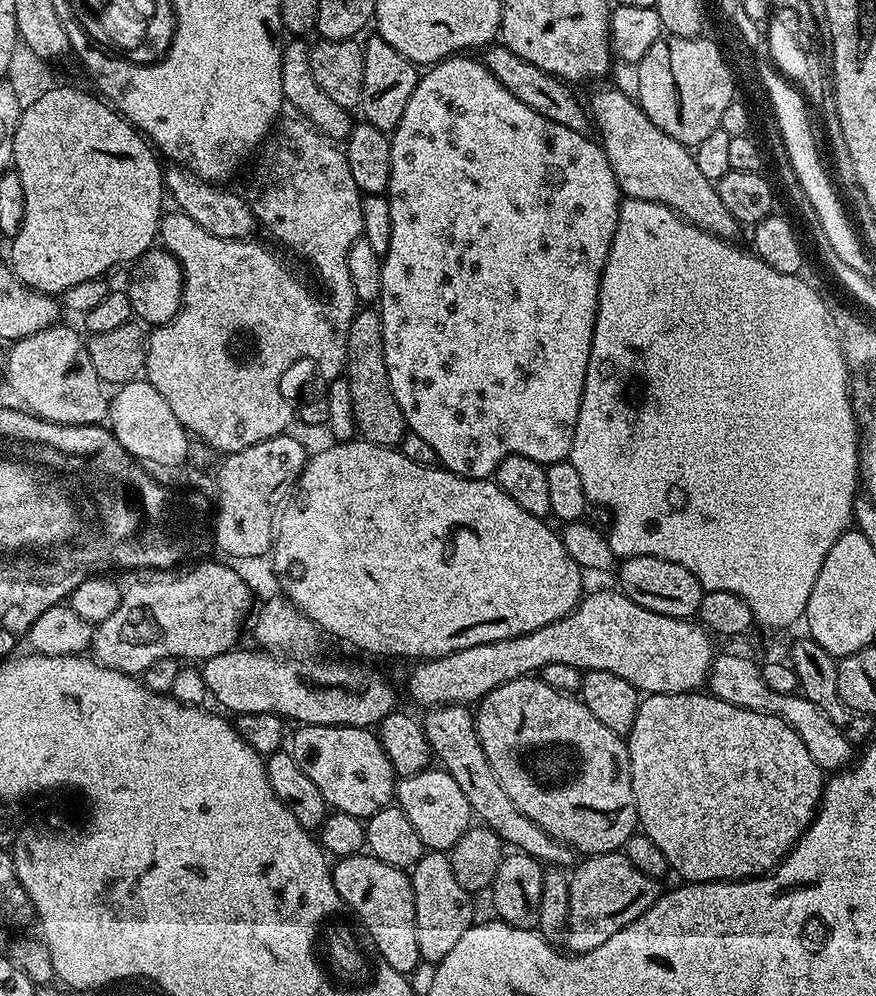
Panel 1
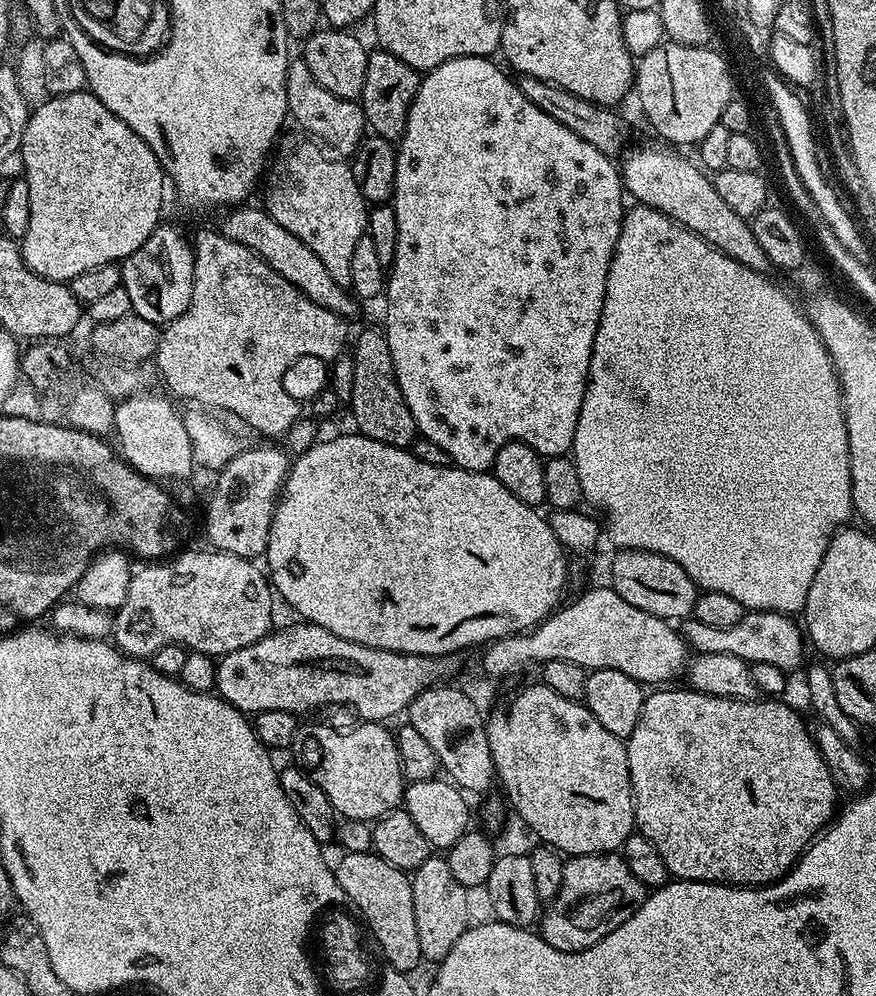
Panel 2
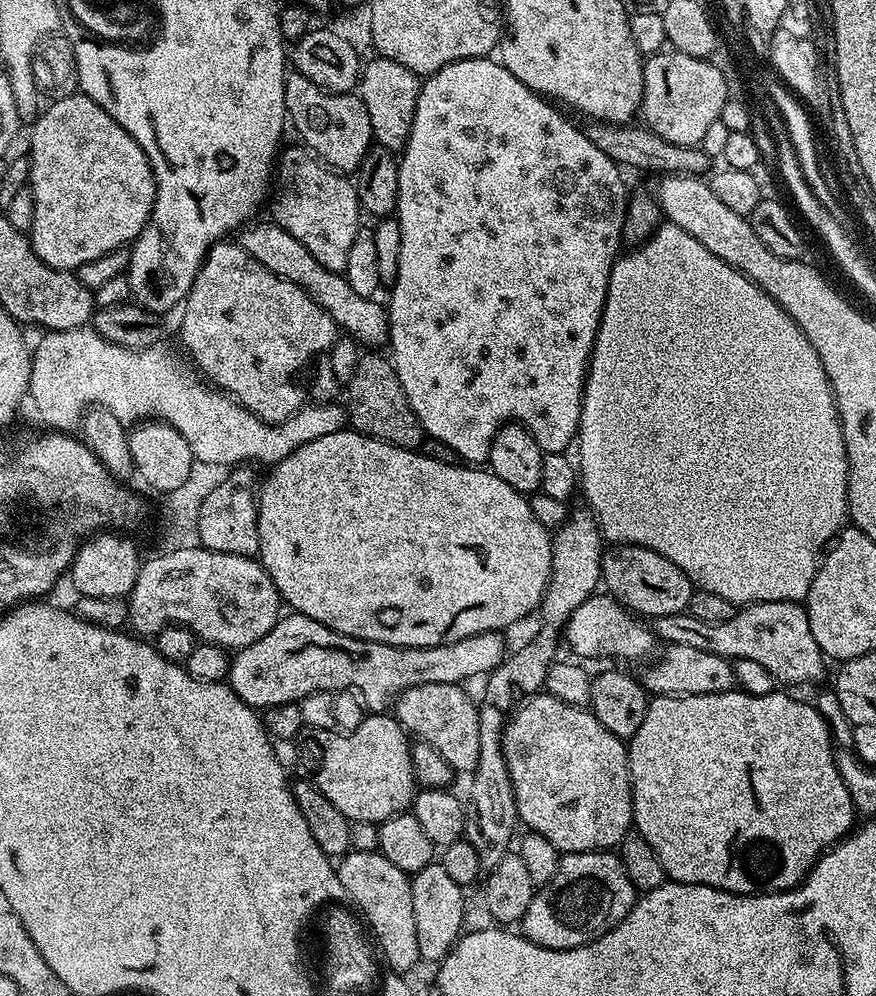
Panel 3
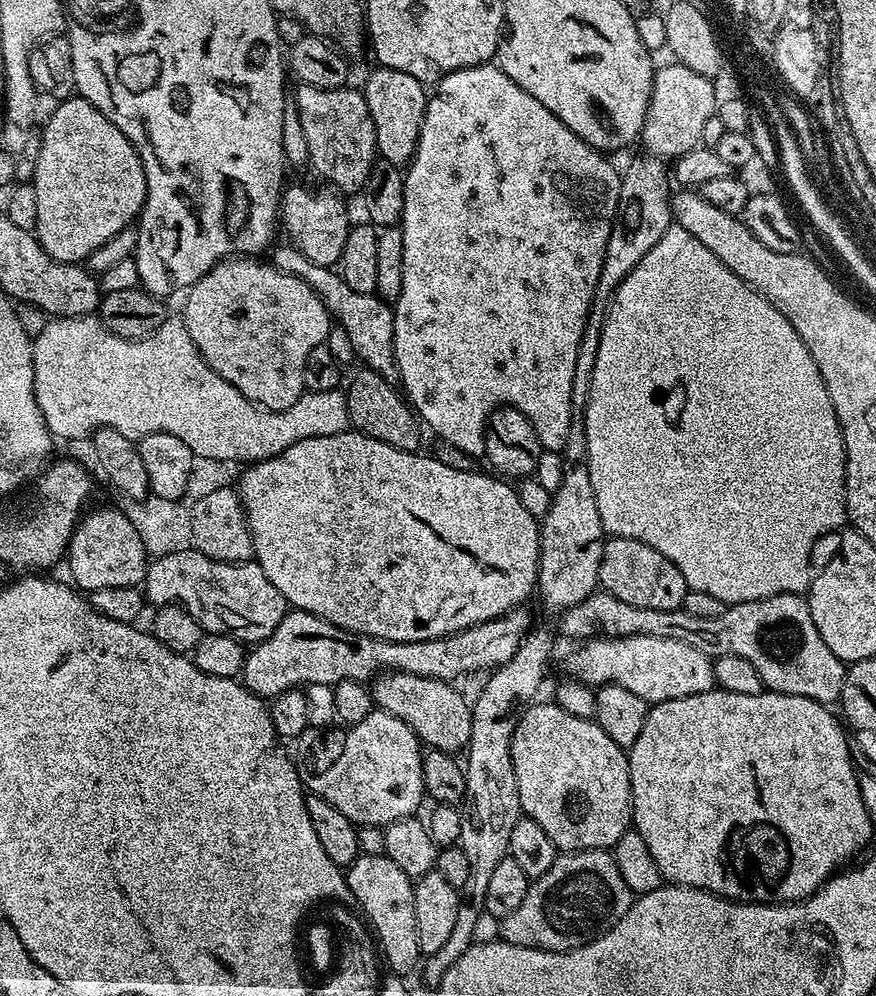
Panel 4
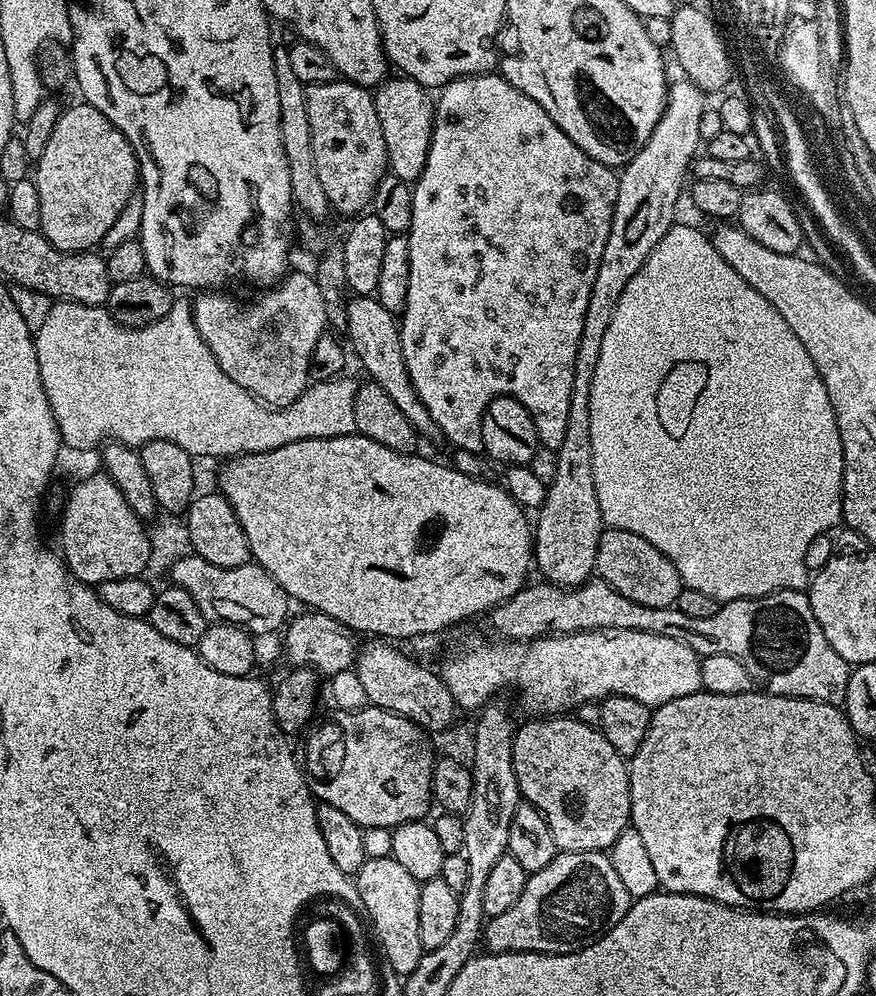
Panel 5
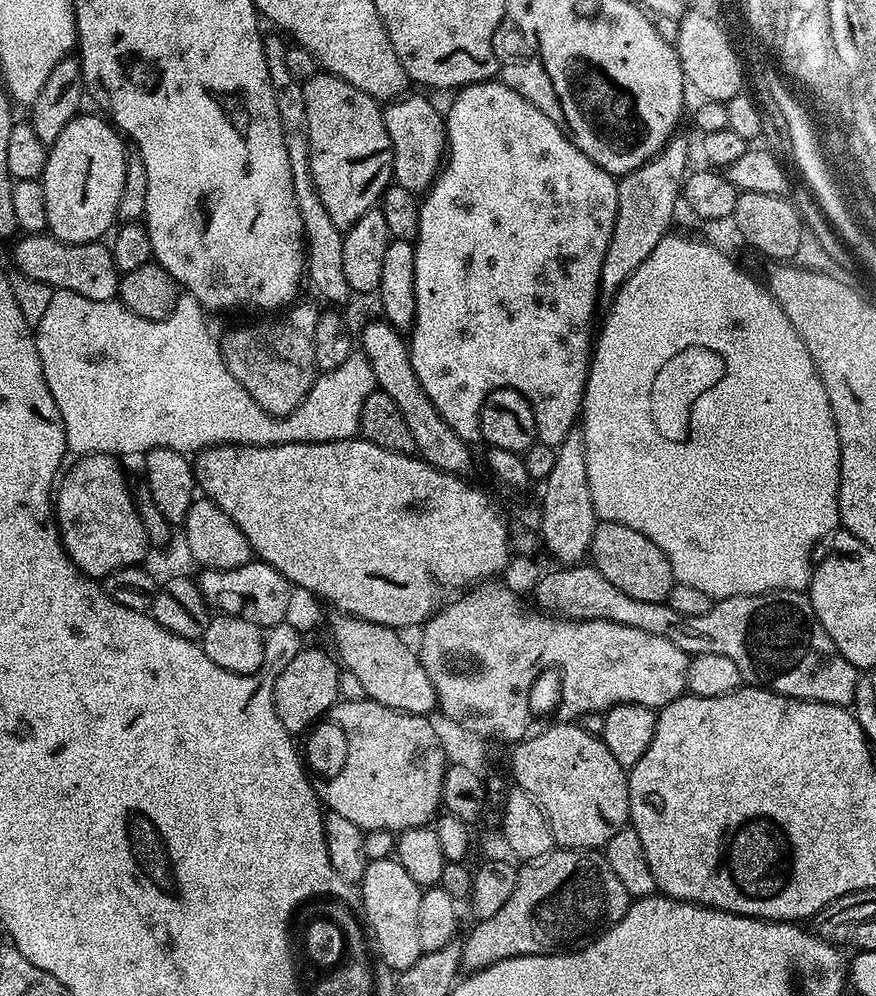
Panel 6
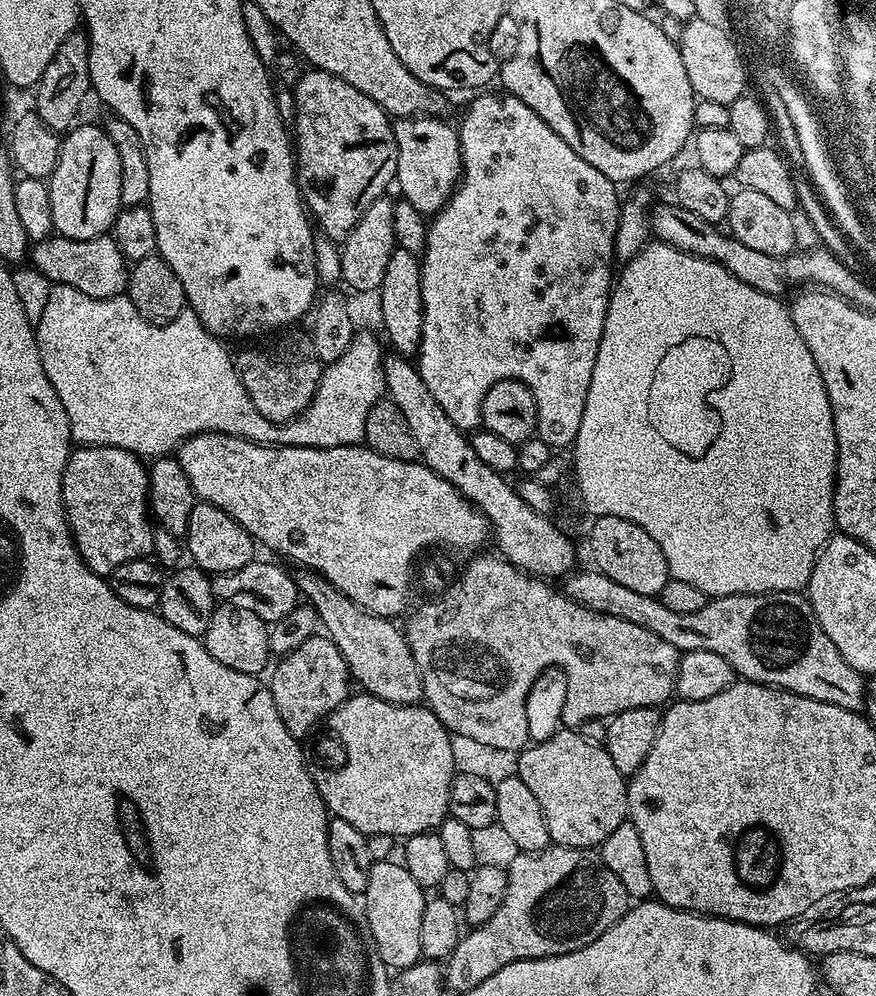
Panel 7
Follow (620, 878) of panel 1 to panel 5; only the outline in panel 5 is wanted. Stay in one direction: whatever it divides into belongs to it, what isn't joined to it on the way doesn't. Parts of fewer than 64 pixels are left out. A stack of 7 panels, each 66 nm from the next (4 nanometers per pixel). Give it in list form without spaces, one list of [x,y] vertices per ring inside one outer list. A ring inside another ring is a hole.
[[[557,851],[556,857],[542,866],[542,870],[529,875],[518,902],[485,923],[482,944],[488,952],[576,952],[622,922],[633,899],[618,878],[611,855],[604,852]]]

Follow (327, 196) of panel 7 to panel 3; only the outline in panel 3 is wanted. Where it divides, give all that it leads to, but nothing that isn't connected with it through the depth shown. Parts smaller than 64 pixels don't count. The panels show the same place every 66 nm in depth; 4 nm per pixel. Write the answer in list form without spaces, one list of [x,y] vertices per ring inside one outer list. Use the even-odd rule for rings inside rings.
[[[292,70],[284,78],[284,111],[291,127],[293,124],[297,134],[305,140],[301,141],[329,168],[341,174],[355,173],[366,158],[369,148],[373,147],[370,114],[366,114],[366,106],[360,101],[359,95],[352,92],[323,92],[314,86],[314,82],[310,82],[310,78]]]

